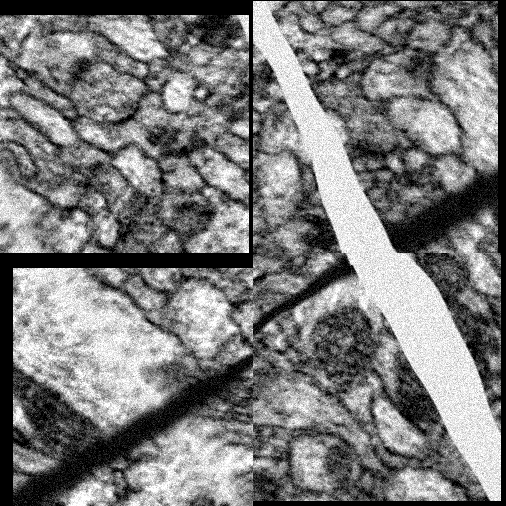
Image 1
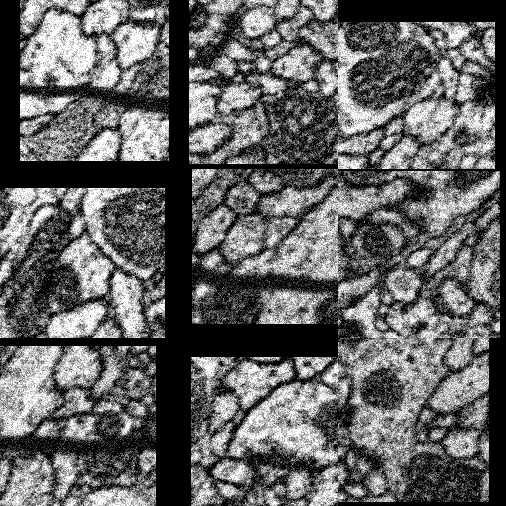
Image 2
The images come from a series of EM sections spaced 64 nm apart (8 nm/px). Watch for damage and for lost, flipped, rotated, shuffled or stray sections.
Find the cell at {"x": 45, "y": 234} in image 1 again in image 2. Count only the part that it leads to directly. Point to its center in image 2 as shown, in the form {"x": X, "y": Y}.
{"x": 245, "y": 237}

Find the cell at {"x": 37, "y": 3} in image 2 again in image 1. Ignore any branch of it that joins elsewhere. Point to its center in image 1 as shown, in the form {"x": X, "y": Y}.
{"x": 280, "y": 129}

